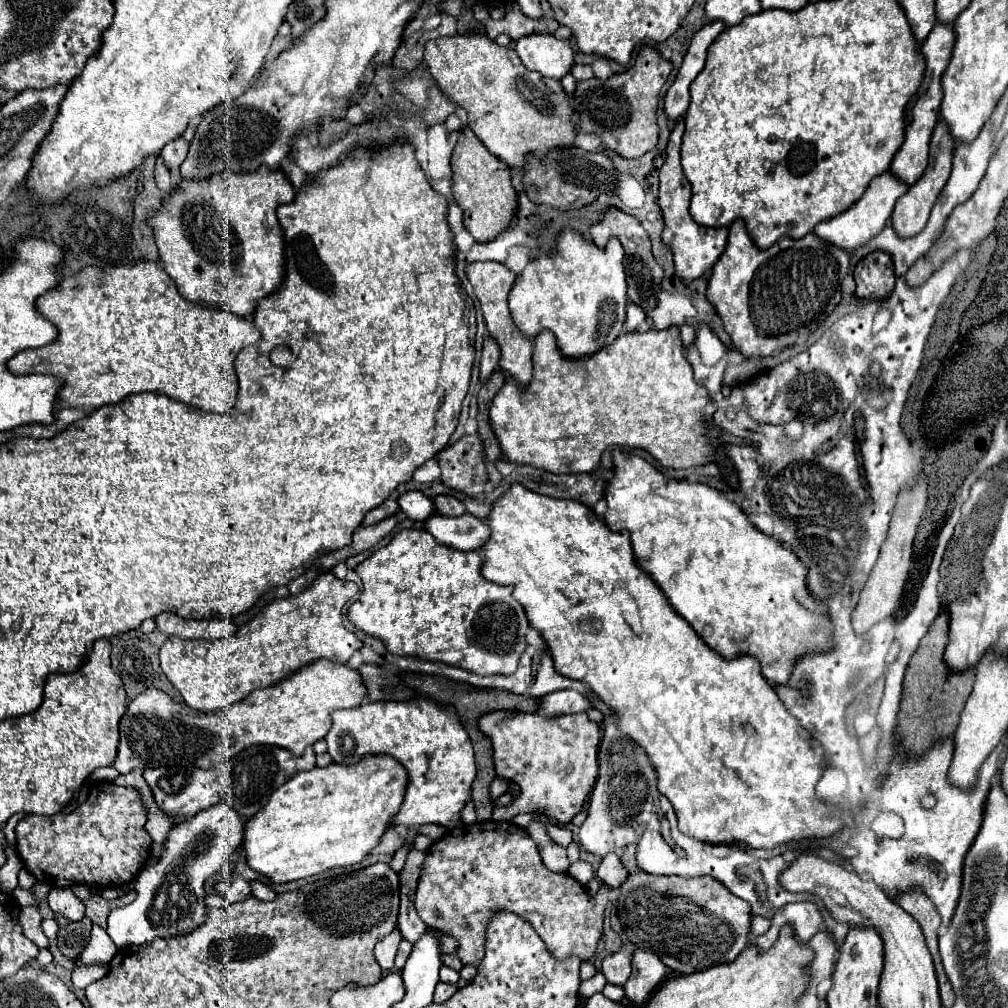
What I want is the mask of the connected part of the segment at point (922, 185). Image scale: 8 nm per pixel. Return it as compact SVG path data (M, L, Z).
M935 125L933 129L933 135L931 135L931 143L929 143L929 165L923 173L923 177L909 187L909 191L897 201L895 209L893 209L893 215L891 215L891 227L895 229L895 233L901 237L901 239L907 239L907 237L913 237L917 235L919 231L925 229L925 223L929 219L929 213L943 189L943 185L947 183L949 179L949 173L951 173L951 159L953 159L953 147L951 141L947 141L947 129L943 129L943 125Z

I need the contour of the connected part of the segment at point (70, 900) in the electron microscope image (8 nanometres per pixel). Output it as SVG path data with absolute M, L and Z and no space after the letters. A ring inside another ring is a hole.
M61 887L51 889L51 893L47 895L47 903L55 913L59 913L71 921L79 921L85 915L83 901L79 897L75 897L73 891L67 887L65 889L61 889Z

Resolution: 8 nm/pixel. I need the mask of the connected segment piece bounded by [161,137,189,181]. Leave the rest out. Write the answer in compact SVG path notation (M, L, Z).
M179 137L179 139L169 141L169 143L163 147L163 151L161 151L161 157L163 157L165 165L171 169L173 181L179 177L177 171L179 171L179 165L183 163L183 159L185 159L185 155L187 155L187 149L189 149L189 141L185 141L183 137Z

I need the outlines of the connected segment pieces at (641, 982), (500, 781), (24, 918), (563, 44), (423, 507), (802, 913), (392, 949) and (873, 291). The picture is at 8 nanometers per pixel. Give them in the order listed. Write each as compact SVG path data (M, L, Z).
M635 949L631 957L631 977L625 983L625 995L635 1005L643 1005L647 997L663 983L667 975L667 967L653 953Z
M495 777L495 781L491 783L491 803L495 803L499 799L499 795L503 795L505 791L507 791L507 779Z
M21 908L19 922L23 932L41 949L49 947L49 941L40 927L42 920L37 908Z
M531 33L519 37L515 41L515 51L529 71L537 71L551 79L561 79L573 65L569 41L557 39L551 33Z
M407 491L407 493L399 495L397 503L399 503L401 511L413 521L425 521L435 511L433 501L429 497L425 497L421 491Z
M805 901L805 903L791 903L791 905L785 905L781 907L775 917L773 917L773 925L771 929L757 937L757 939L751 939L749 945L757 947L759 951L765 951L779 935L779 929L785 927L785 925L791 925L793 927L793 935L799 943L807 943L821 927L821 913L817 909L817 905Z
M393 929L383 941L379 941L375 945L375 957L377 957L377 963L381 965L383 971L391 971L393 969L393 959L395 959L395 953L397 953L397 947L401 943L401 931L399 929Z
M871 253L857 263L853 271L857 289L855 297L865 301L887 299L895 287L895 275L891 259L885 253Z

